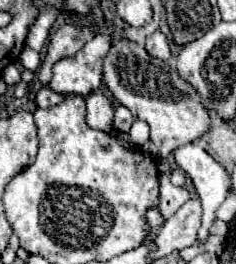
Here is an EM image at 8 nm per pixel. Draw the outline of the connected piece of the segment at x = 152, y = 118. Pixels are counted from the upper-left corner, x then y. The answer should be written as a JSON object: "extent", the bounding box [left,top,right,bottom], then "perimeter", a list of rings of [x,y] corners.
{"extent":[103,39,209,157],"perimeter":[[[121,39],[111,45],[109,53],[103,57],[103,83],[117,103],[151,127],[151,141],[163,157],[179,145],[195,141],[209,129],[209,111],[201,103],[197,91],[179,77],[175,67],[153,59],[137,43]]]}

